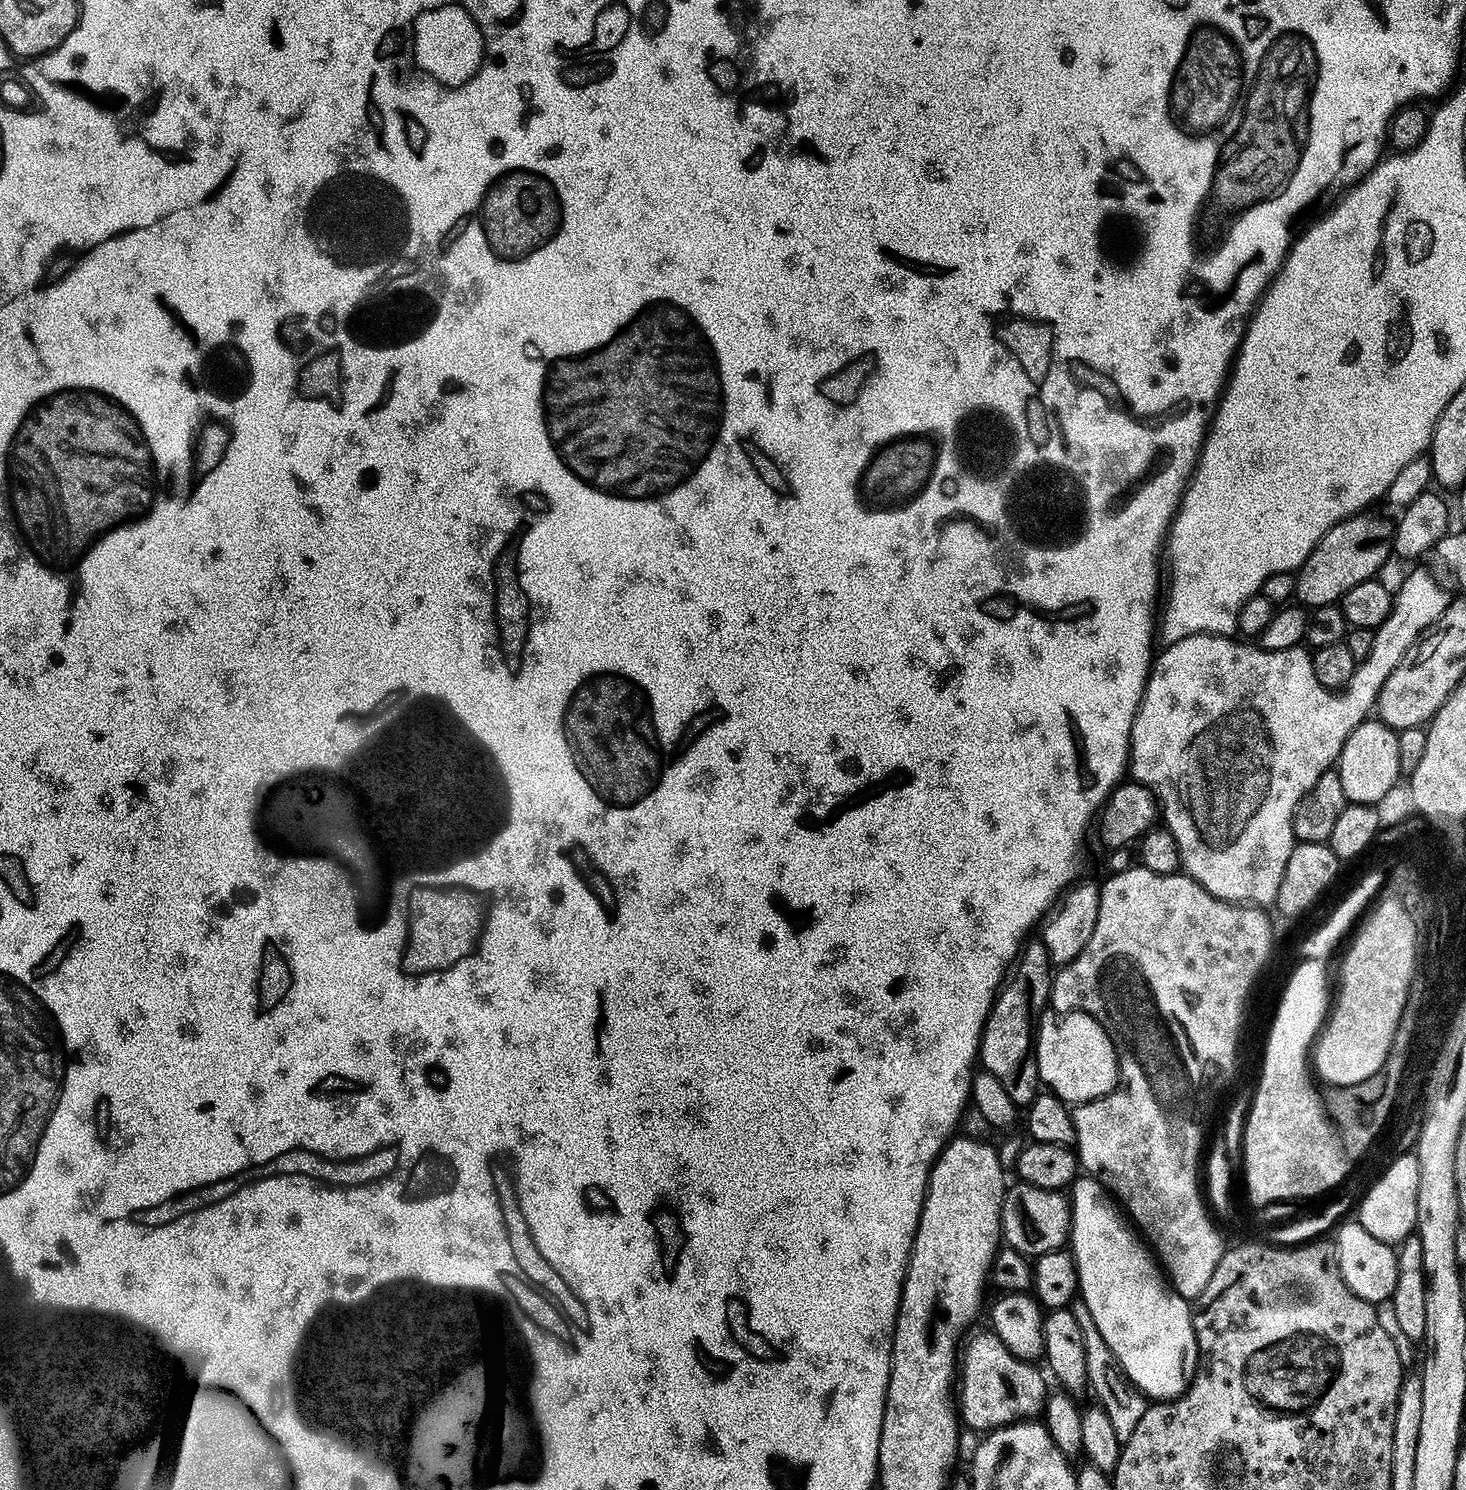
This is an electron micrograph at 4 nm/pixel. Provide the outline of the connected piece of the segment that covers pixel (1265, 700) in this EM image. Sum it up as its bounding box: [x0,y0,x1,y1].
[1130,567,1450,906]

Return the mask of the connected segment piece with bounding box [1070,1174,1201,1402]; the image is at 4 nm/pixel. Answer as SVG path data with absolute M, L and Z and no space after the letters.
M1077 1175L1070 1185L1070 1203L1070 1251L1076 1262L1079 1299L1084 1300L1089 1307L1099 1334L1113 1352L1121 1373L1125 1377L1128 1375L1135 1391L1143 1393L1152 1402L1175 1400L1192 1384L1201 1357L1196 1331L1192 1325L1194 1312L1189 1301L1181 1298L1166 1283L1165 1273L1155 1255L1146 1247L1145 1241L1126 1219L1125 1213L1118 1207L1117 1201L1105 1185L1099 1184L1093 1176Z

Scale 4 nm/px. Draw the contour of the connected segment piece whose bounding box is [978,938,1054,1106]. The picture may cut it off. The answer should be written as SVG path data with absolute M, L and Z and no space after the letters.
M1040 938L1029 939L1010 975L1000 985L996 1001L984 1023L984 1033L980 1035L978 1060L983 1071L998 1078L1017 1106L1031 1104L1042 1088L1036 1061L1036 1036L1040 1015L1049 1007L1052 998L1053 979L1054 963L1046 946Z

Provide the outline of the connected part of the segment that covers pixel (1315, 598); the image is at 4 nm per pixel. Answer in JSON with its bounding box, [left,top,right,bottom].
[1295,514,1392,610]

